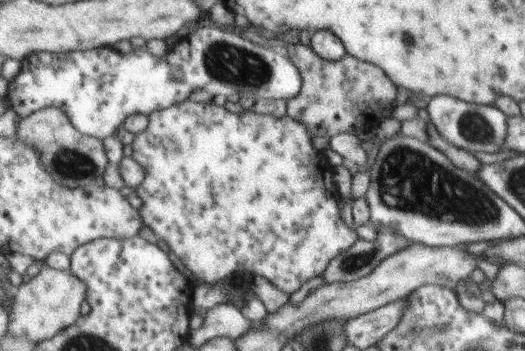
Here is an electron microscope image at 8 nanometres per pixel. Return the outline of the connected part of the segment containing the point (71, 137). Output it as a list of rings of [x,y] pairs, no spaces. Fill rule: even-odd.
[[[58,107],[42,109],[28,118],[19,118],[18,138],[33,145],[55,183],[65,187],[91,187],[105,173],[109,157],[103,139],[79,132],[69,117]]]

